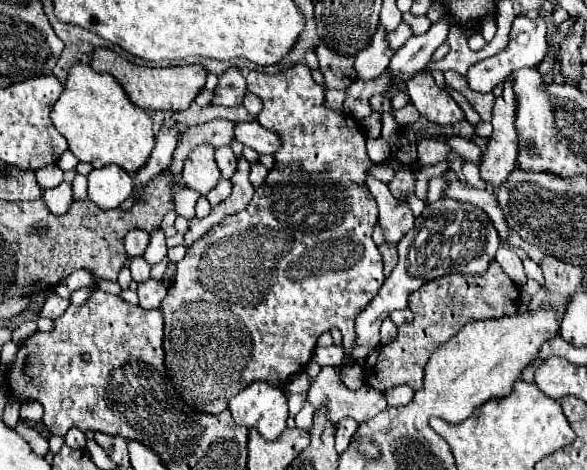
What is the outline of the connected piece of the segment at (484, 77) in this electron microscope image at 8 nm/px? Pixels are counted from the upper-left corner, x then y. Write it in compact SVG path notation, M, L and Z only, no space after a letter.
M515 18L513 28L511 28L509 46L507 46L503 52L491 56L491 58L481 60L481 62L473 64L473 66L467 70L465 78L467 78L469 88L471 88L473 92L485 94L485 92L491 92L493 86L505 82L505 80L509 78L509 72L513 72L513 70L517 70L517 68L521 68L521 66L537 66L537 64L545 58L545 54L547 54L547 38L545 38L545 34L547 34L547 26L545 26L545 22L543 22L541 18L539 18L539 20Z

